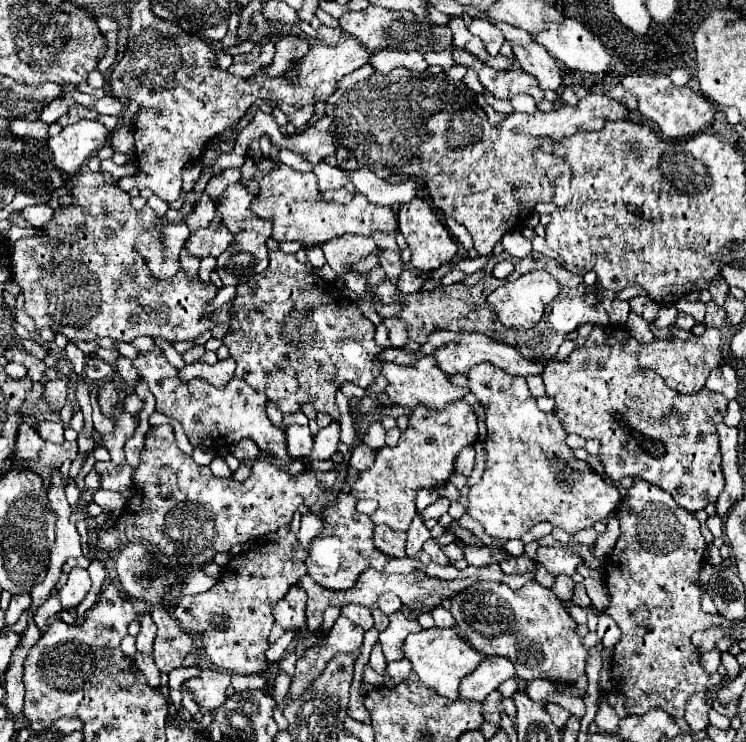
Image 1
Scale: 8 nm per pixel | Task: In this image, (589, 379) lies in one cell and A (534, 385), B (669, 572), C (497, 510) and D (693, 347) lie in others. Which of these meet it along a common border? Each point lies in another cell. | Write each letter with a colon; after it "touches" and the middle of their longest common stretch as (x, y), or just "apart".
A: touches (543, 383)
B: touches (667, 492)
C: touches (560, 423)
D: touches (663, 378)

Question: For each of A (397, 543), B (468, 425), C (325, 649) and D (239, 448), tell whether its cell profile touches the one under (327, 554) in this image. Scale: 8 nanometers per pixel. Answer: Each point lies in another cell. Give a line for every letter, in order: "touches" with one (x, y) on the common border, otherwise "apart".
A: touches (381, 550)
B: touches (354, 495)
C: apart
D: apart

